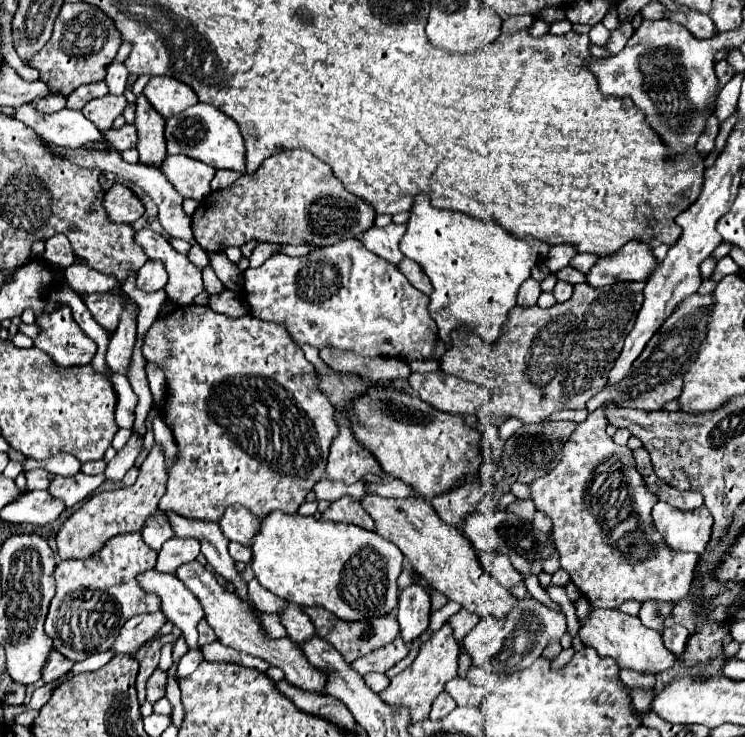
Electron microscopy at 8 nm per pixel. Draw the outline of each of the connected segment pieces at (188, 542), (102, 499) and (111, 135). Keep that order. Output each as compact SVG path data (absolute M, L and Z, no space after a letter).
M169 539L159 551L159 559L155 569L163 573L175 573L175 569L187 561L193 561L199 555L199 545L193 539Z
M153 447L143 465L139 467L139 477L131 487L121 487L115 491L95 493L79 511L75 511L57 533L57 547L61 559L87 559L101 545L121 533L141 531L145 521L159 511L157 501L165 495L167 473L165 473L165 457L159 447Z
M125 125L121 129L109 129L103 131L103 137L109 141L109 145L117 151L125 151L125 149L133 149L137 147L137 129L135 125Z

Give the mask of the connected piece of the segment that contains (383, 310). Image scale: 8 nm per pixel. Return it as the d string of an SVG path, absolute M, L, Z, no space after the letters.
M345 239L341 243L335 243L331 247L321 247L317 251L313 251L311 255L305 257L289 257L283 253L277 253L273 257L269 257L261 267L253 269L249 267L245 273L245 301L249 305L249 311L253 317L263 319L263 321L273 321L279 323L287 329L289 337L293 337L293 341L301 347L301 345L311 345L315 349L339 349L339 351L353 351L355 355L361 357L399 357L399 359L431 359L433 357L433 345L437 341L437 325L429 315L429 297L425 293L421 293L419 289L415 289L413 285L409 285L409 281L405 281L405 275L395 267L389 265L385 259L377 257L375 253L369 253L369 249L365 249L365 245L361 245L359 239Z

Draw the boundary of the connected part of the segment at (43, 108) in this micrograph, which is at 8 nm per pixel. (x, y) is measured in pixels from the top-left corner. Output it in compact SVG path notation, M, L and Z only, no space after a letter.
M49 95L43 99L31 101L31 105L37 107L37 111L41 111L41 113L55 113L65 107L65 97L63 95Z

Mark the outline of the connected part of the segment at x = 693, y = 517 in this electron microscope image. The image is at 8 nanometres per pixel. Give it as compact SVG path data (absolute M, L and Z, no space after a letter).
M659 501L653 507L655 529L665 537L665 543L677 551L703 553L711 539L713 517L705 507L695 511L675 511L671 505Z

